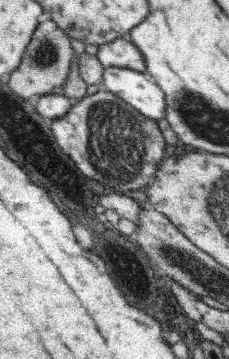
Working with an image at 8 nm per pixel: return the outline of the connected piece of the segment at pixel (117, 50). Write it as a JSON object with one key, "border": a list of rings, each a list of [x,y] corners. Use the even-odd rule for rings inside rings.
{"border":[[[125,37],[98,46],[95,56],[103,65],[103,69],[106,67],[122,67],[146,74],[140,52]]]}

